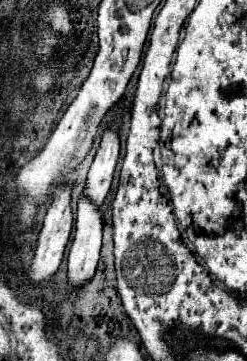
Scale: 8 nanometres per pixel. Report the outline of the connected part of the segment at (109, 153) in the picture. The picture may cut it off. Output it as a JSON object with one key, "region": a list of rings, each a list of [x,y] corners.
{"region":[[[113,124],[103,134],[101,146],[99,146],[95,160],[91,164],[91,170],[87,174],[87,184],[83,188],[83,196],[89,202],[93,202],[95,206],[101,206],[105,196],[109,194],[117,158],[119,158],[119,136],[117,136],[117,126]]]}

